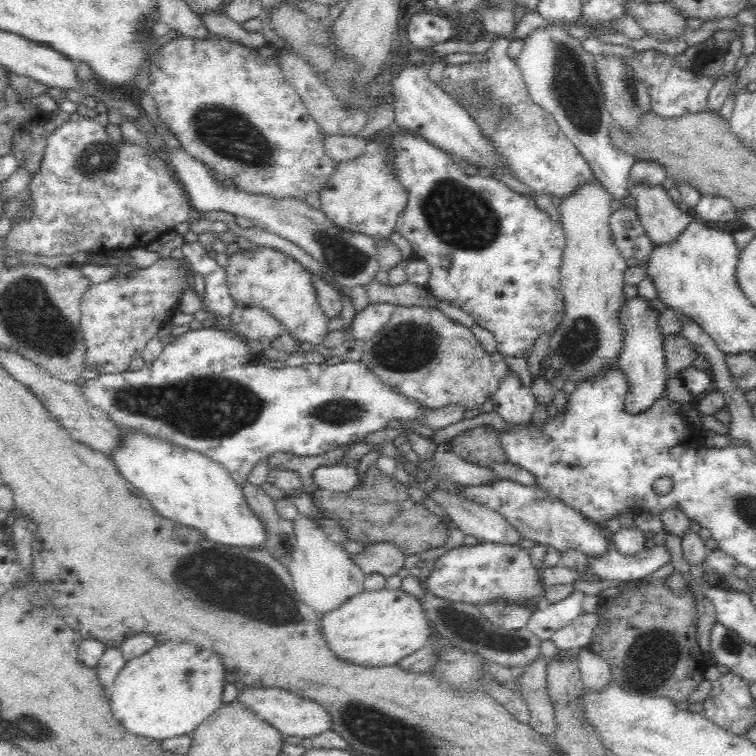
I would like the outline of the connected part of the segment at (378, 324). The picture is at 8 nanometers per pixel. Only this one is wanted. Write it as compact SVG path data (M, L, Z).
M369 303L357 312L351 322L351 334L354 339L372 338L387 322L395 305L388 303Z

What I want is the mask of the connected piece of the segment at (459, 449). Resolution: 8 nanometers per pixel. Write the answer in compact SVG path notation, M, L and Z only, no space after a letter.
M492 425L464 430L449 442L452 451L460 458L482 466L506 462L506 452L499 444L499 431Z

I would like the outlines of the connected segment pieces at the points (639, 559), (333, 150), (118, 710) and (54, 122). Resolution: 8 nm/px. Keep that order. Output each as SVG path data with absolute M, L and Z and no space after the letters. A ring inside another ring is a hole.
M666 545L644 548L633 555L623 555L616 547L602 556L587 556L589 578L593 580L618 580L622 583L638 581L670 564L670 551Z
M323 133L323 147L325 153L336 162L349 161L362 153L368 152L371 143L357 136L344 136Z
M168 640L126 661L109 690L110 710L114 718L135 735L162 742L164 739L190 734L223 704L222 692L227 673L222 658L212 649L197 647L182 640Z
M38 110L34 116L24 120L13 132L11 153L16 157L19 167L30 174L36 173L42 163L42 152L46 148L45 138L64 122L71 114L60 110Z

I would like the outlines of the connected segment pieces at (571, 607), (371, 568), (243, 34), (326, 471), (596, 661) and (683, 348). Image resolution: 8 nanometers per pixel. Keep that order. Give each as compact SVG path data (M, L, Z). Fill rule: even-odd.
M574 590L564 600L554 604L545 603L534 611L527 621L526 628L541 641L550 639L557 630L564 628L584 612L581 606L585 595L583 592Z
M389 542L368 543L363 545L362 550L351 555L354 564L366 575L378 573L385 578L394 576L404 566L404 558L406 555L396 546Z
M208 12L208 14L198 14L205 23L209 32L218 37L224 37L234 43L240 43L248 48L260 48L267 44L261 31L247 32L240 24L233 22L224 13Z
M344 462L332 466L320 466L312 472L312 484L336 492L352 490L358 482L356 469L356 465L344 464Z
M589 647L580 650L578 664L585 690L600 692L612 681L610 665L602 657L594 655Z
M681 334L664 335L665 366L668 375L677 374L693 365L698 353L692 343Z

